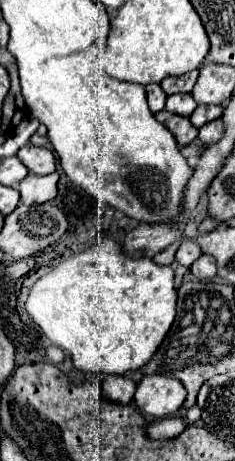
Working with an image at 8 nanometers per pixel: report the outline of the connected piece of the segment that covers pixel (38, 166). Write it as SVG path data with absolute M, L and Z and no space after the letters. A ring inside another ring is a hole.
M24 145L18 151L18 157L28 167L28 171L36 173L36 175L48 175L48 173L52 173L56 169L54 155L48 149L44 149L44 147Z

